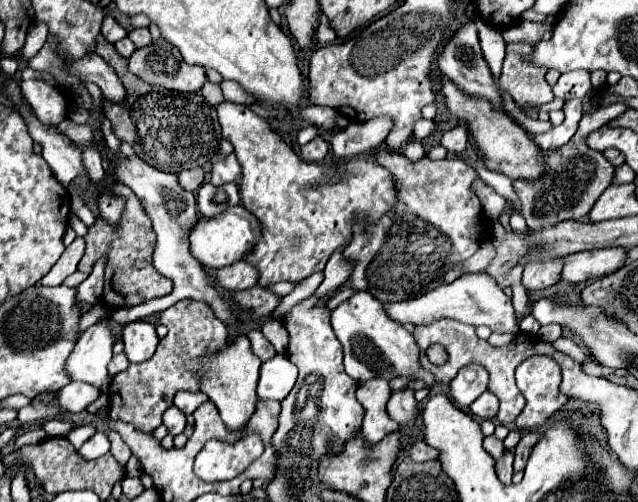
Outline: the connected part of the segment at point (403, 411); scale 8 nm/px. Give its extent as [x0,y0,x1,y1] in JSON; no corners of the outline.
[387,388,417,426]

